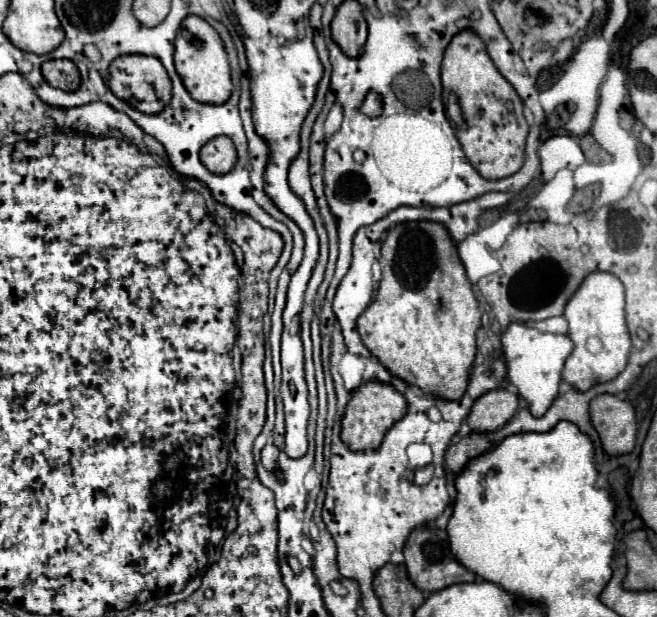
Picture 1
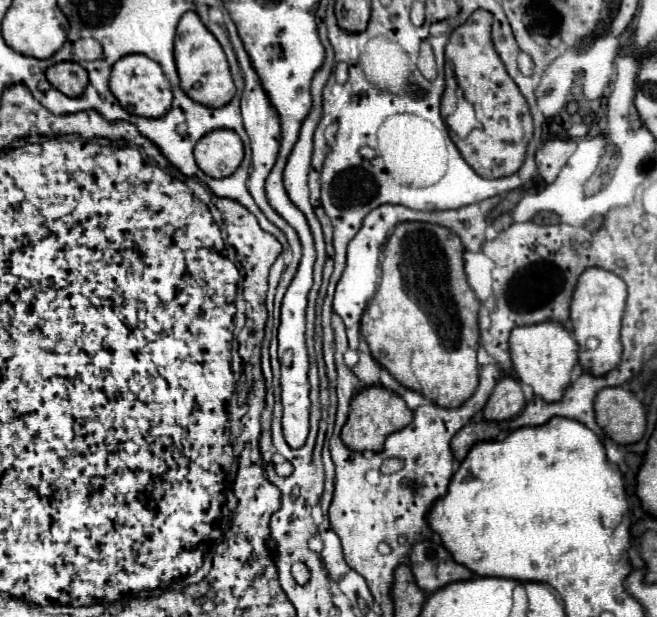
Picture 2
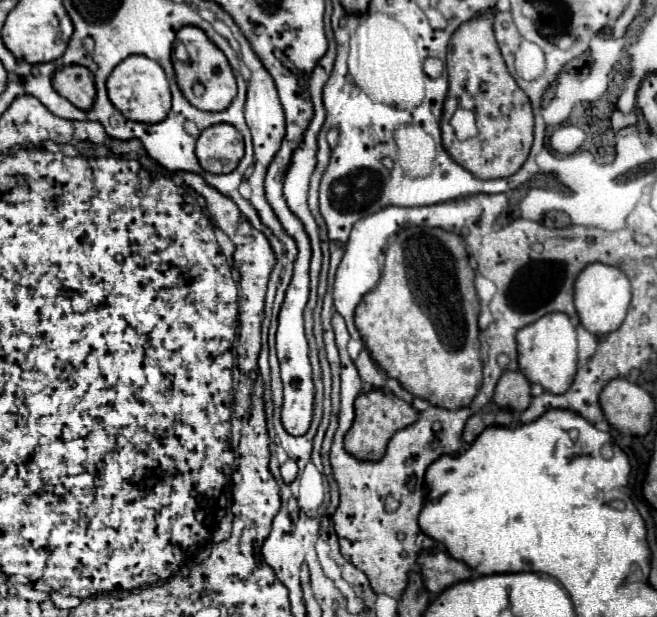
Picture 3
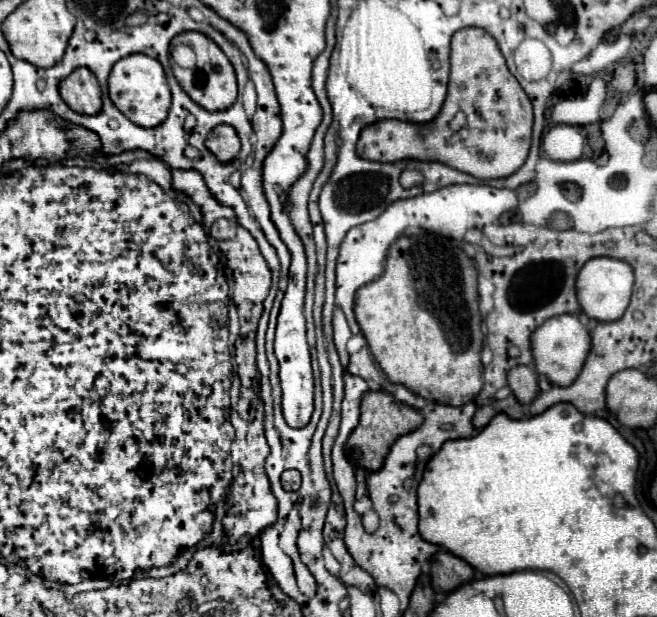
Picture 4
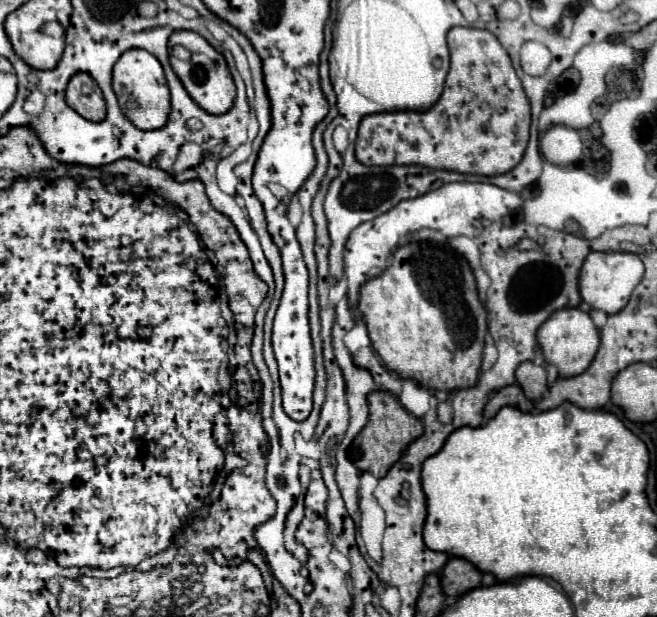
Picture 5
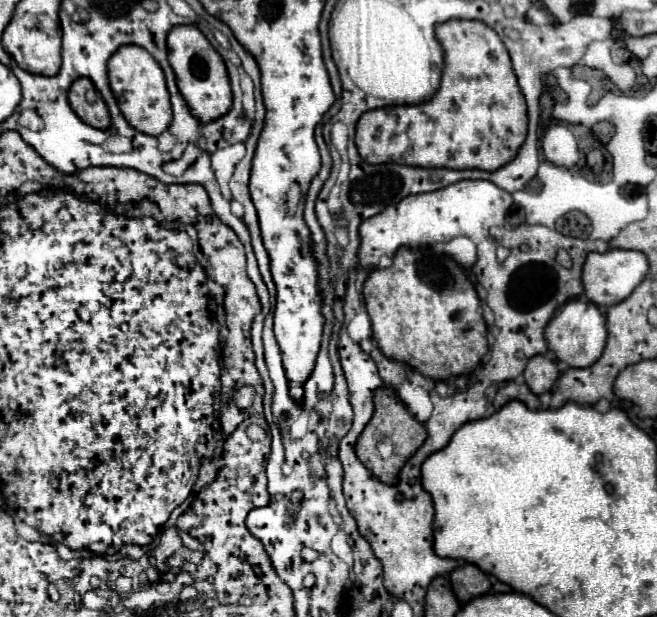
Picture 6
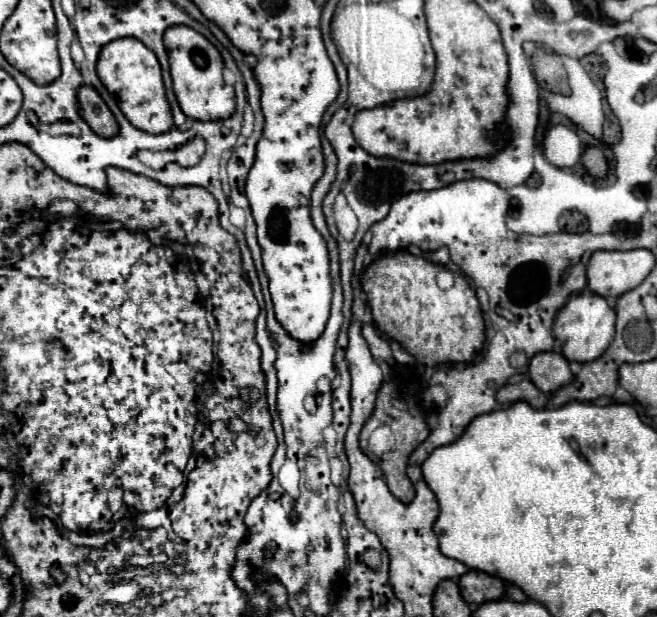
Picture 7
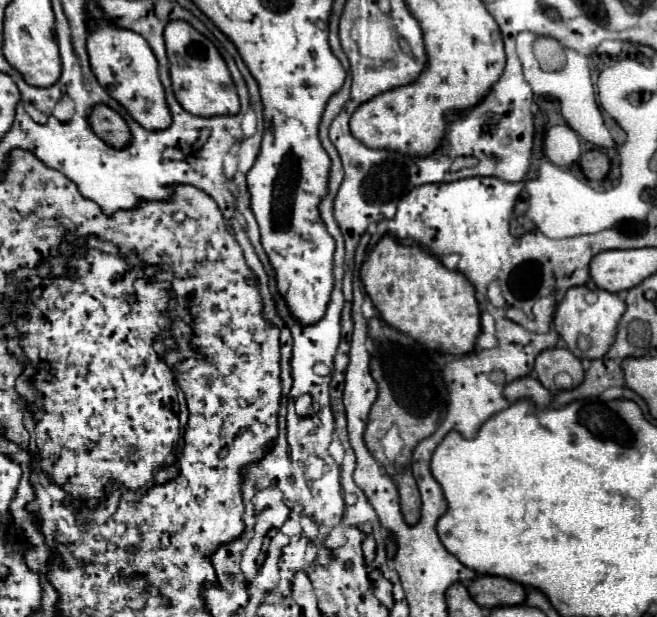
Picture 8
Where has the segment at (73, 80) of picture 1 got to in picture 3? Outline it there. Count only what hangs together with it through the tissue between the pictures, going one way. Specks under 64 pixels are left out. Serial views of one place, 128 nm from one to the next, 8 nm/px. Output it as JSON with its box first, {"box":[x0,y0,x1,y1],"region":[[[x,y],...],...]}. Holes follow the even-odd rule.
{"box":[52,66,96,110],"region":[[[64,66],[52,78],[58,94],[70,100],[80,110],[90,110],[96,98],[94,74],[84,66]]]}

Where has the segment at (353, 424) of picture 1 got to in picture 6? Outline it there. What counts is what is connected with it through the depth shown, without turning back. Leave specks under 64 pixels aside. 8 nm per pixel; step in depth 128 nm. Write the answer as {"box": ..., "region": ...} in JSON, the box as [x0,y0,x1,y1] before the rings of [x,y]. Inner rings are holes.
{"box":[356,388,428,486],"region":[[[378,388],[378,390],[376,390],[376,394],[374,394],[374,408],[376,408],[376,410],[374,410],[372,420],[366,424],[366,428],[362,430],[362,434],[360,434],[358,442],[356,442],[356,454],[358,454],[358,458],[366,464],[366,468],[368,468],[376,478],[380,478],[380,480],[384,480],[386,484],[392,484],[392,486],[394,486],[400,468],[402,468],[402,466],[406,464],[406,460],[422,446],[422,442],[426,440],[428,434],[426,434],[424,424],[418,422],[418,420],[410,414],[410,410],[404,406],[404,402],[402,402],[400,398],[396,398],[396,396],[390,396],[388,388]],[[384,436],[390,436],[392,442],[394,442],[394,456],[392,456],[392,460],[382,460],[382,458],[378,458],[376,444],[378,444],[378,440],[384,438]]]}

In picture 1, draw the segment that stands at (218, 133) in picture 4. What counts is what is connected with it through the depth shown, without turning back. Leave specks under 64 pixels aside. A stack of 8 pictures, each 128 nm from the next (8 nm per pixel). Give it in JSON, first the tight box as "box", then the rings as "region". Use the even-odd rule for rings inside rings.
{"box":[200,136,238,174],"region":[[[218,136],[210,142],[206,142],[200,150],[200,162],[212,172],[212,174],[226,174],[232,170],[232,166],[238,160],[238,152],[234,142],[228,136]]]}

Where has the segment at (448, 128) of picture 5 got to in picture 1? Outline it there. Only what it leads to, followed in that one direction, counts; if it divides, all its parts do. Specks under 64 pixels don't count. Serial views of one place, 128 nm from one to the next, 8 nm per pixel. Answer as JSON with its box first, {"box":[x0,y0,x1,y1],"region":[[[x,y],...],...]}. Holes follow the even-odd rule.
{"box":[442,30,528,180],"region":[[[462,30],[450,40],[442,60],[442,86],[442,96],[448,96],[450,92],[460,96],[468,127],[456,130],[456,138],[478,174],[488,180],[516,174],[524,164],[524,146],[528,136],[524,104],[512,84],[500,74],[486,50],[486,44],[474,30]]]}

